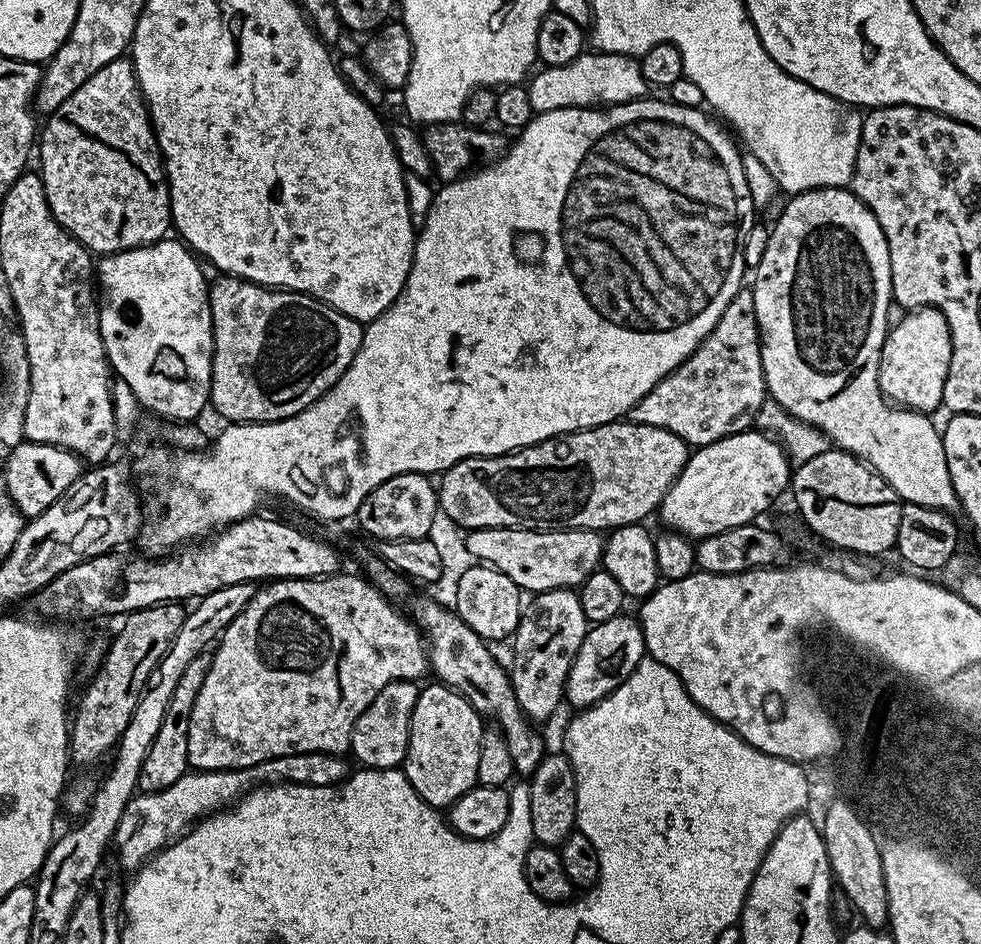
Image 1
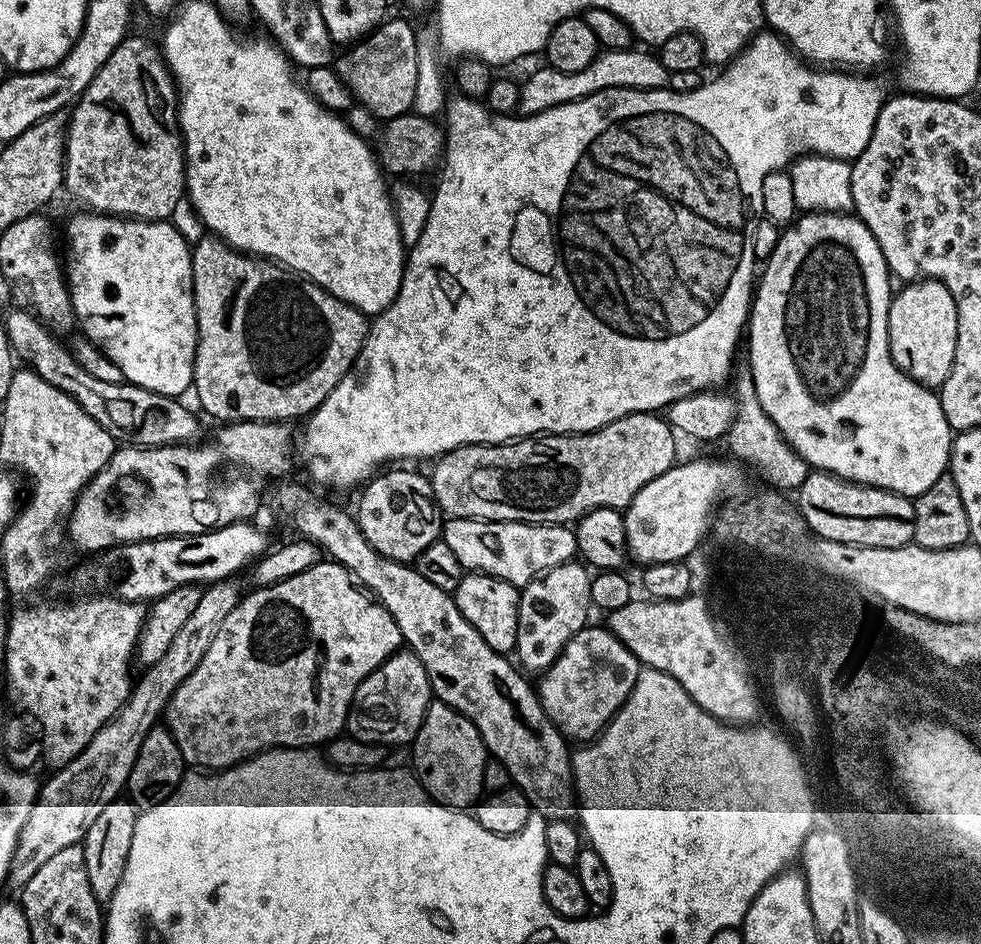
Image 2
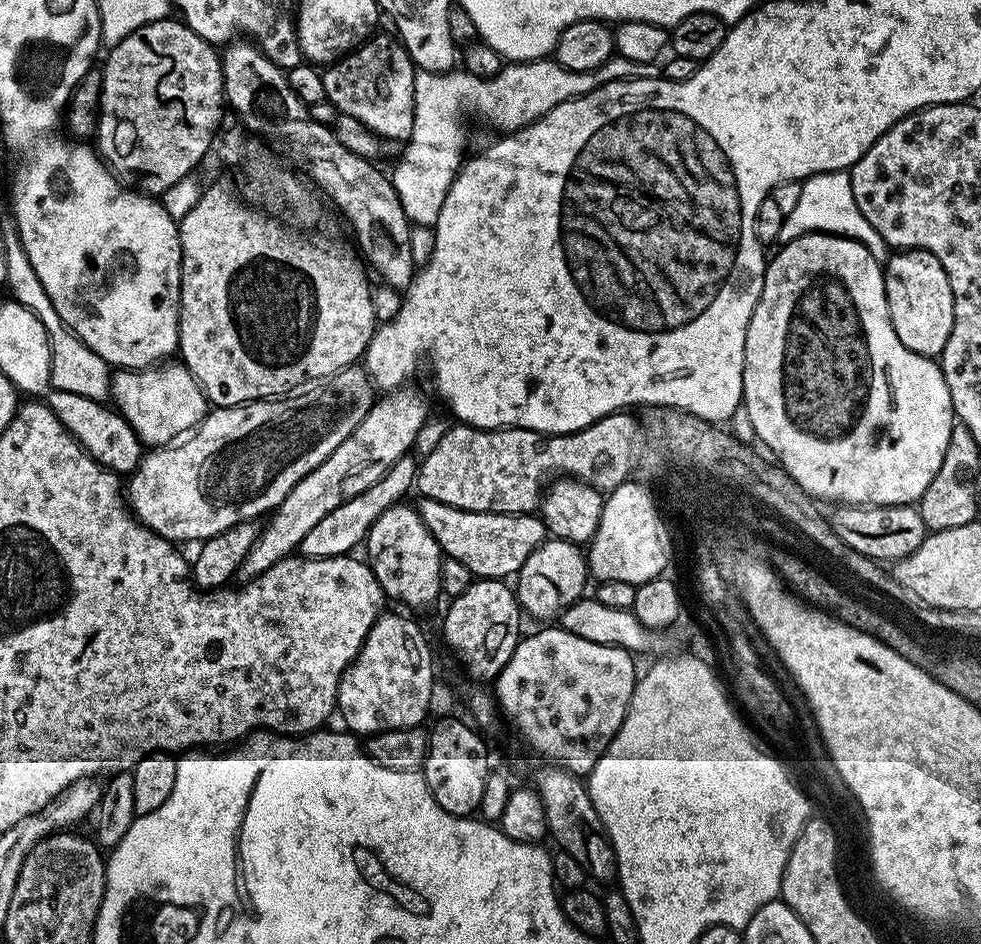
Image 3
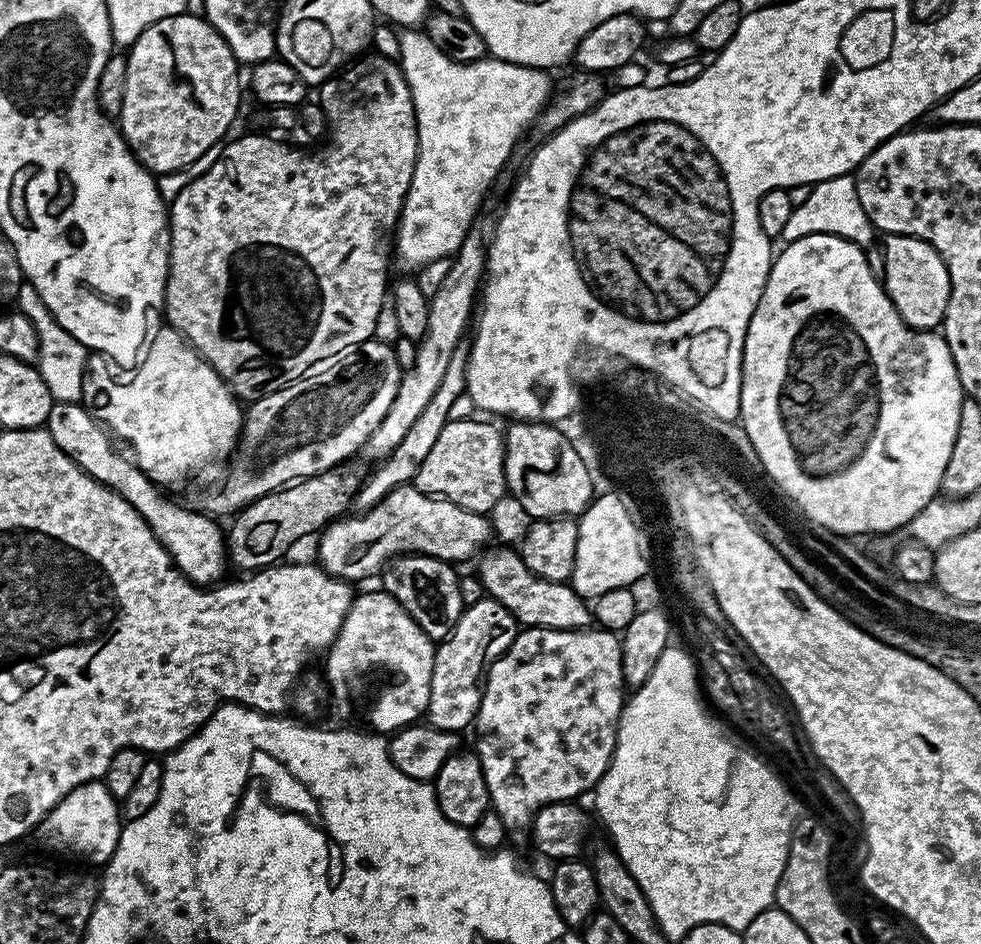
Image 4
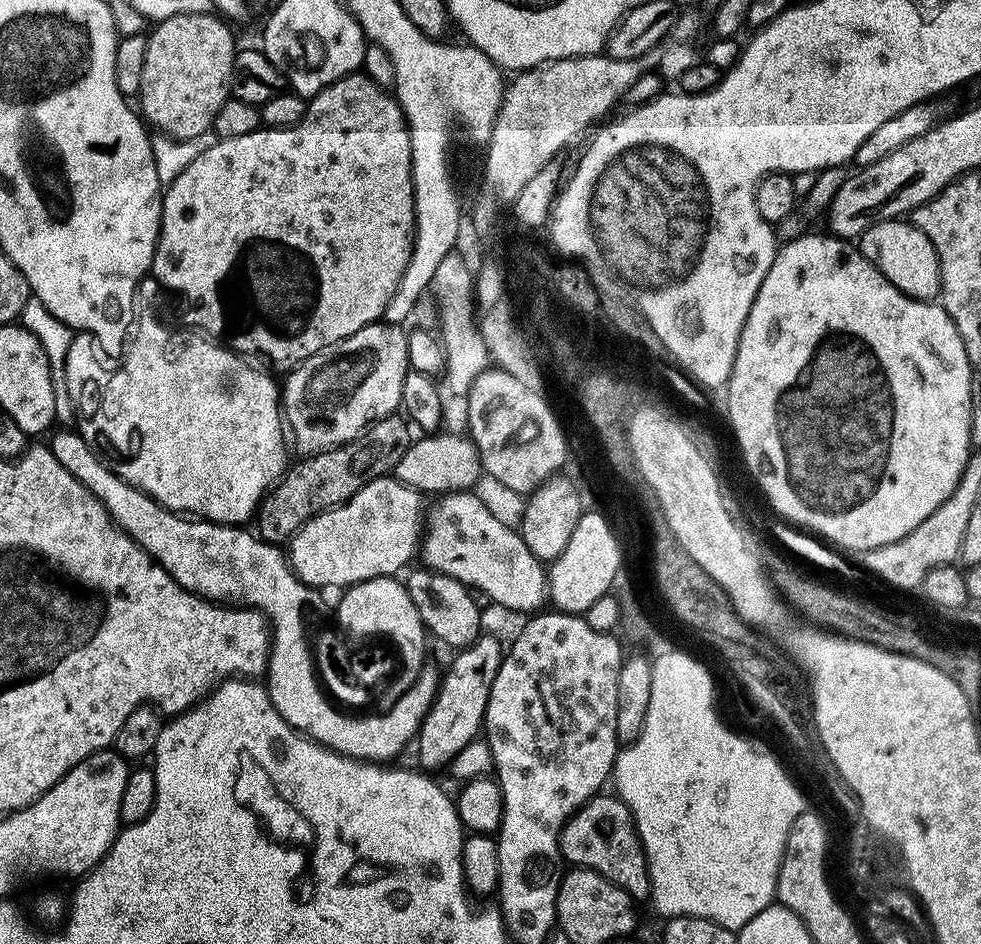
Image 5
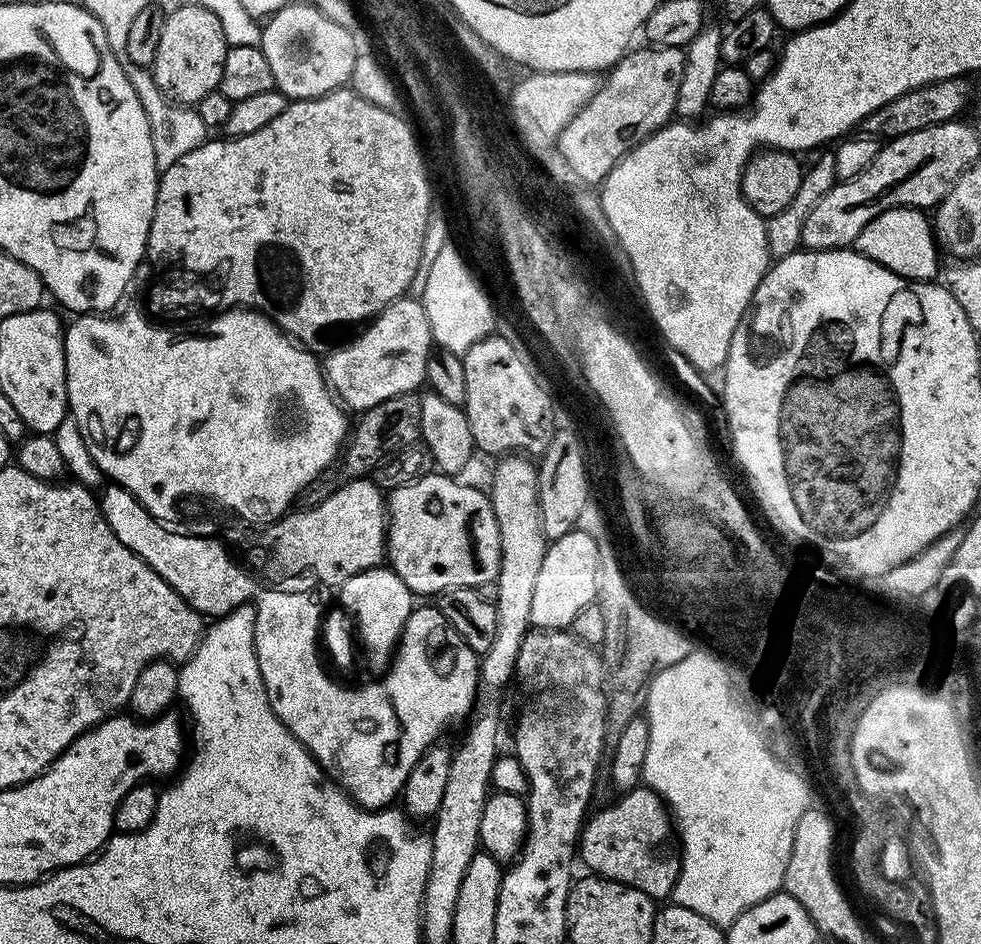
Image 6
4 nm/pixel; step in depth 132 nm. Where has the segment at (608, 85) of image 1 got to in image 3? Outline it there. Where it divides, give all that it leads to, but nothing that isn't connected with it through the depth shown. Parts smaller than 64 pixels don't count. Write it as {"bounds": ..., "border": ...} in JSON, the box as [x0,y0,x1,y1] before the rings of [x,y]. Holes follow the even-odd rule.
{"bounds":[390,56,653,225],"border":[[[616,56],[603,64],[601,68],[586,70],[585,72],[571,72],[566,70],[555,59],[530,60],[527,62],[512,62],[504,66],[496,76],[484,79],[474,76],[465,70],[449,70],[447,72],[417,71],[414,82],[414,126],[412,137],[403,145],[404,160],[396,164],[396,169],[391,169],[390,179],[400,196],[402,210],[406,218],[413,225],[435,225],[438,214],[442,210],[442,202],[446,202],[446,194],[454,182],[456,173],[460,171],[465,159],[464,153],[464,115],[467,112],[477,112],[492,128],[497,128],[497,133],[511,134],[523,128],[526,124],[534,123],[542,118],[554,106],[572,99],[573,96],[585,96],[611,80],[638,80],[653,75],[652,64],[630,62],[626,58]]]}

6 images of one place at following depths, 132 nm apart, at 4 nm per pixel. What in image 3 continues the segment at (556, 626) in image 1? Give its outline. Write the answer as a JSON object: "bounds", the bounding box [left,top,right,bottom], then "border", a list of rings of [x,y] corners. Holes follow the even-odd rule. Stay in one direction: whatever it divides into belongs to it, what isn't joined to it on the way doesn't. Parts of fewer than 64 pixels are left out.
{"bounds":[514,538,590,622],"border":[[[555,538],[545,539],[526,558],[526,562],[520,567],[520,571],[514,580],[516,599],[520,601],[521,609],[528,612],[540,622],[548,622],[551,618],[559,617],[569,606],[585,595],[584,587],[590,581],[590,569],[585,553],[577,545],[568,540]]]}

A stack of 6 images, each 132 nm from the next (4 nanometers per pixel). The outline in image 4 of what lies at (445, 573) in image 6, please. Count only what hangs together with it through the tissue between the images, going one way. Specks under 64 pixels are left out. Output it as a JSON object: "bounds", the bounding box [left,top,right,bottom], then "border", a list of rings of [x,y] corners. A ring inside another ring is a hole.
{"bounds":[478,546,593,630],"border":[[[508,546],[497,547],[485,551],[479,557],[481,560],[478,575],[484,584],[485,593],[502,606],[506,606],[517,625],[554,630],[584,630],[593,623],[589,601],[578,595],[571,583],[543,580],[524,565],[519,551]]]}

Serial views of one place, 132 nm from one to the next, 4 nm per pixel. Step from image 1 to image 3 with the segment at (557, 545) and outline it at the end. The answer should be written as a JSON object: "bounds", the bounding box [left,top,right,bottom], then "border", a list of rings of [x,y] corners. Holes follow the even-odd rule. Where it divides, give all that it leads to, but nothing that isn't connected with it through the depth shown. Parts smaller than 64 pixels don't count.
{"bounds":[418,499,546,578],"border":[[[421,499],[418,511],[430,534],[439,542],[441,553],[462,562],[476,578],[512,578],[546,539],[543,519],[536,514],[467,512],[437,500]]]}

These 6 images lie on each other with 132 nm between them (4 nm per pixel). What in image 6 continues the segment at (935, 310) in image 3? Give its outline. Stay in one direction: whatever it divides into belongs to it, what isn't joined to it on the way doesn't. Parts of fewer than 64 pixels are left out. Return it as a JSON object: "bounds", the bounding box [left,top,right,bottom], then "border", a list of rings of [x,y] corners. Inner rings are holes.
{"bounds":[855,208,940,281],"border":[[[891,208],[878,214],[874,222],[866,222],[862,234],[858,234],[855,251],[907,280],[935,281],[936,271],[940,268],[936,261],[938,245],[933,221],[924,216],[927,215],[919,208]]]}

